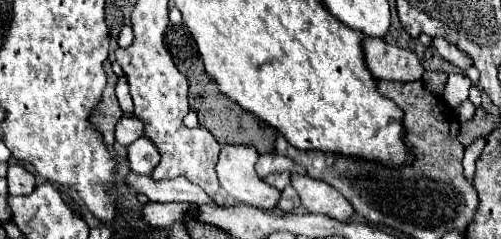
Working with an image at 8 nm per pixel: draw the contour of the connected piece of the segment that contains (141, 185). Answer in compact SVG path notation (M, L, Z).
M129 173L125 183L129 189L137 195L145 195L149 201L159 201L159 203L169 203L169 201L187 201L187 203L213 203L201 187L193 185L185 177L175 177L175 179L163 179L155 181L147 175L137 175Z

